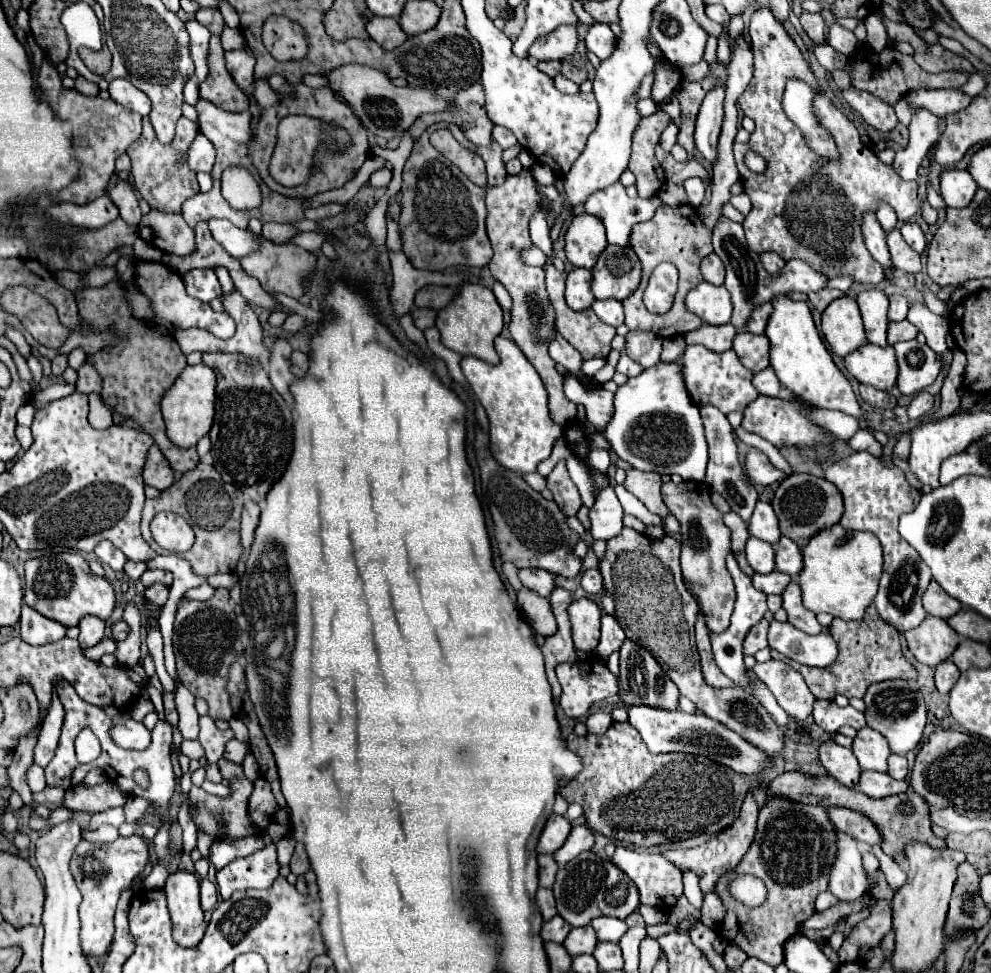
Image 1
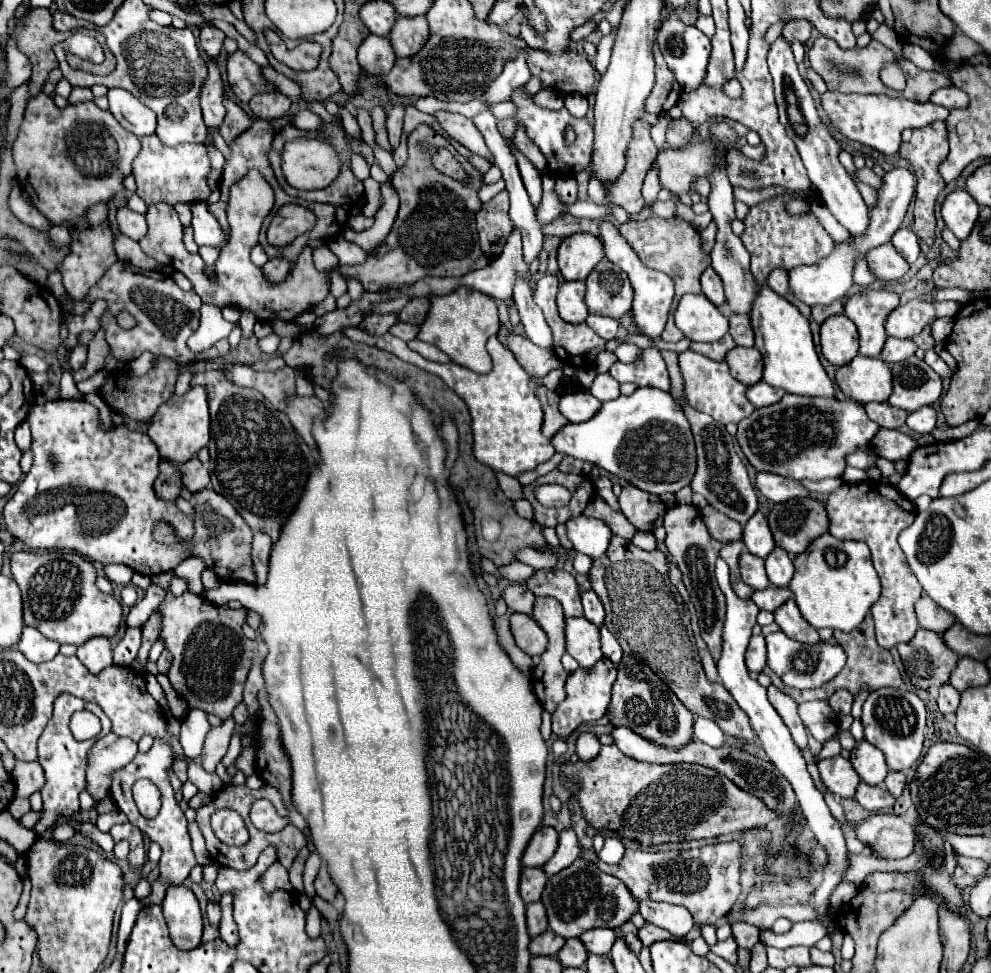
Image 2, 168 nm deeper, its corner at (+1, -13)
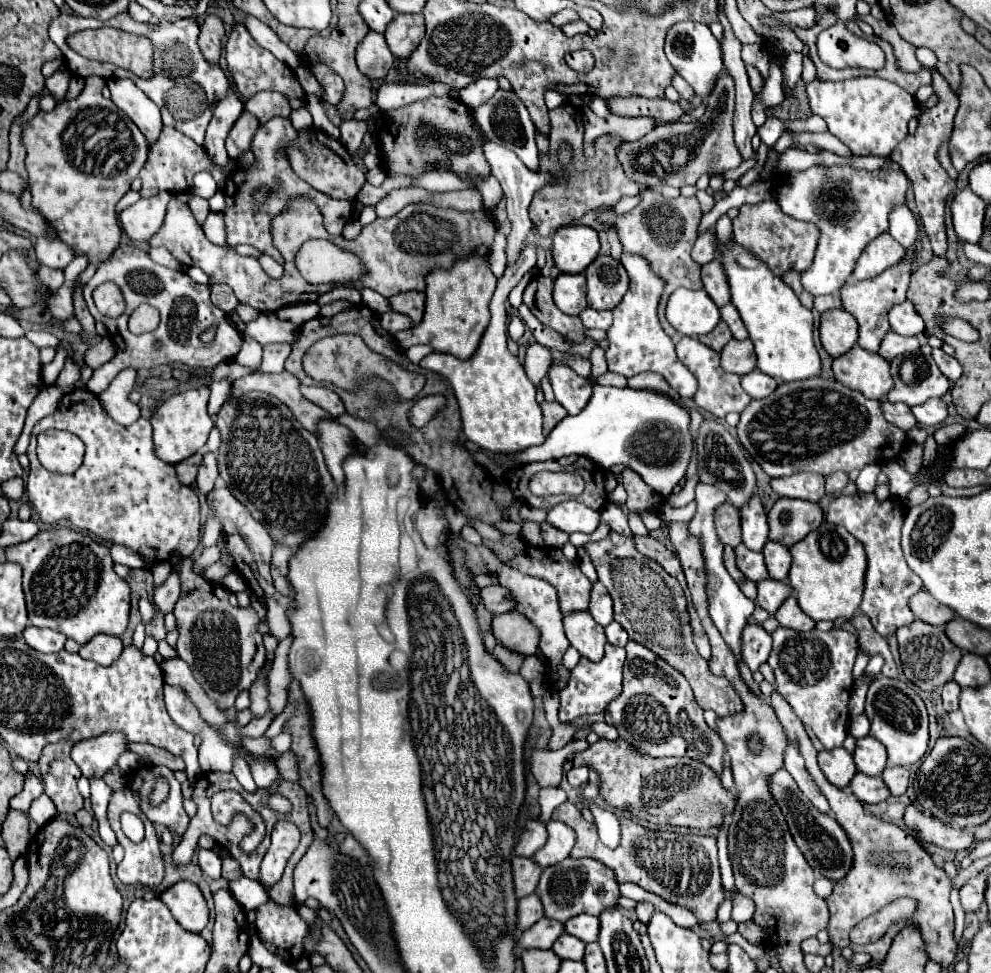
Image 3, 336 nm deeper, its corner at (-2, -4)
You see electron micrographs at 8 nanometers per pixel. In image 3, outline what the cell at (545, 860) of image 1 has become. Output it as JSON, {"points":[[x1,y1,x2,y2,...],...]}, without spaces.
{"points":[[513,856,511,868,513,868,513,886,515,886,517,898,525,898,527,894,533,894,537,882,539,882,539,876,541,876,539,864,533,862,531,858]]}

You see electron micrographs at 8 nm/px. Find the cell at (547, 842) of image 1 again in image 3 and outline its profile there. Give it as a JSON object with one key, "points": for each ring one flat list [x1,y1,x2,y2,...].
{"points":[[529,820,519,836,519,842,515,846,517,856,533,856,543,844,547,842,547,828,539,820]]}

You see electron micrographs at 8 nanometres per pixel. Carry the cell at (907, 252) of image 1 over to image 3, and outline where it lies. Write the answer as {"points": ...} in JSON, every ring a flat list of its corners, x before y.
{"points":[[885,232,867,244,863,254,859,256,859,262,855,262,855,270,851,276,857,280,875,278,889,266,897,264,905,256,905,252,907,250,897,240,893,240,891,234]]}

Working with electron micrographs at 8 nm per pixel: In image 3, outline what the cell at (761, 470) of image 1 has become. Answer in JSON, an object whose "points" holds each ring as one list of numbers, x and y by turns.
{"points":[[799,472,789,478,773,478,771,488,783,498,819,502,825,494,825,478,811,472]]}

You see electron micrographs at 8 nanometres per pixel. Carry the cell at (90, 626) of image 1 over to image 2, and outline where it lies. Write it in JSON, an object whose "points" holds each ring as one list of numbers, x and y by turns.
{"points":[[92,637,78,647,76,657,88,667,90,673,100,673,104,667,112,665,112,647,106,637]]}

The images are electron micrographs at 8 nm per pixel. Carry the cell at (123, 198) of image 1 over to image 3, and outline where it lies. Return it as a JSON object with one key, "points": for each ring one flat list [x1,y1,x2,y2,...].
{"points":[[159,192,153,198,141,198,133,206,125,208,119,216,125,236,131,242,147,244,151,236,159,232,169,200,171,200,169,192]]}

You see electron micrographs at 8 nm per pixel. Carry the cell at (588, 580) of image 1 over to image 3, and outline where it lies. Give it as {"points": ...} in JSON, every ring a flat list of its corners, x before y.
{"points":[[601,582,593,584,589,612,595,618,595,622,601,624,601,626,607,626,613,620,613,600,611,600,607,588]]}

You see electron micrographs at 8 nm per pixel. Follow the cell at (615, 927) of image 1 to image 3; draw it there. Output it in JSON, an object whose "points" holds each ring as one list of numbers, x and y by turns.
{"points":[[581,914,581,916,569,918,567,922,563,922,563,930,565,934,571,934,583,942,595,942,599,934,599,920,597,916]]}

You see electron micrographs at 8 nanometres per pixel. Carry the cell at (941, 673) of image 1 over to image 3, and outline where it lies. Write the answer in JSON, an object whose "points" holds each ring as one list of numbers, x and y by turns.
{"points":[[949,680,949,682,943,686,941,696,943,696,943,708,945,708,947,712,953,712,953,710,959,708,959,694,961,694,961,688,959,688,957,682]]}

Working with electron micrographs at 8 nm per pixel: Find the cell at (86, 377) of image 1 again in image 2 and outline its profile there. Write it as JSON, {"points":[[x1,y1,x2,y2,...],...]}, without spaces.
{"points":[[76,345,70,353,70,365,72,365,72,371,80,371,84,365,86,365,86,353,88,349,82,347,82,345]]}

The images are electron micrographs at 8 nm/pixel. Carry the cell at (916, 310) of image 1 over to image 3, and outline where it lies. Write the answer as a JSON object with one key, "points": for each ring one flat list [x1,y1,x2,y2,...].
{"points":[[941,348,933,350,933,358,935,358,939,370,941,370,951,382,955,382,955,380,961,376,961,364,959,364,953,356,947,356]]}

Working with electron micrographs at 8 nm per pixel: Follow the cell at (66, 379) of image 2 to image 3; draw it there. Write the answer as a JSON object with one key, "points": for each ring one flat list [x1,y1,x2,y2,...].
{"points":[[45,330,26,332,25,337,39,348,57,348,60,344,60,340,54,334]]}

